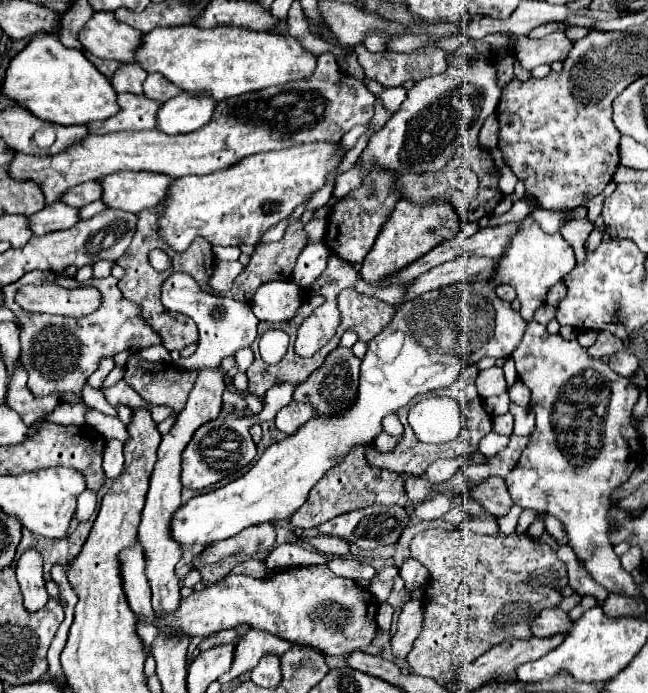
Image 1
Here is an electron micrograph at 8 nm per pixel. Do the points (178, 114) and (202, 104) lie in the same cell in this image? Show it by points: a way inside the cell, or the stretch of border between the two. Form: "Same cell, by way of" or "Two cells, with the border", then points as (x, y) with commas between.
Same cell, by way of (192, 108)

